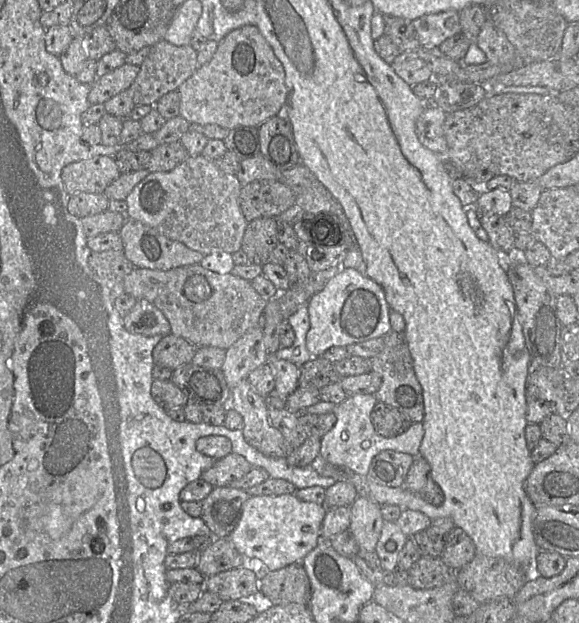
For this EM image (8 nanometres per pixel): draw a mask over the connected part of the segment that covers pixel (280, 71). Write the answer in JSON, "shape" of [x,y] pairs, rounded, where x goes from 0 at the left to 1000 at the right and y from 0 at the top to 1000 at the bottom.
{"shape":[[[437,40],[406,47],[378,66],[366,95],[344,106],[307,148],[309,185],[328,199],[364,199],[392,209],[446,204],[478,186],[496,161],[491,109]]]}

